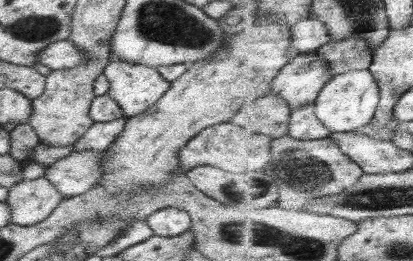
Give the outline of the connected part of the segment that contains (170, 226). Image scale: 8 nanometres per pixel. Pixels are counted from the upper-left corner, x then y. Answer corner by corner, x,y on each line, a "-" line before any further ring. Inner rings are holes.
173,206
157,210
150,214
145,222
155,235
162,237
177,236
191,228
189,213

